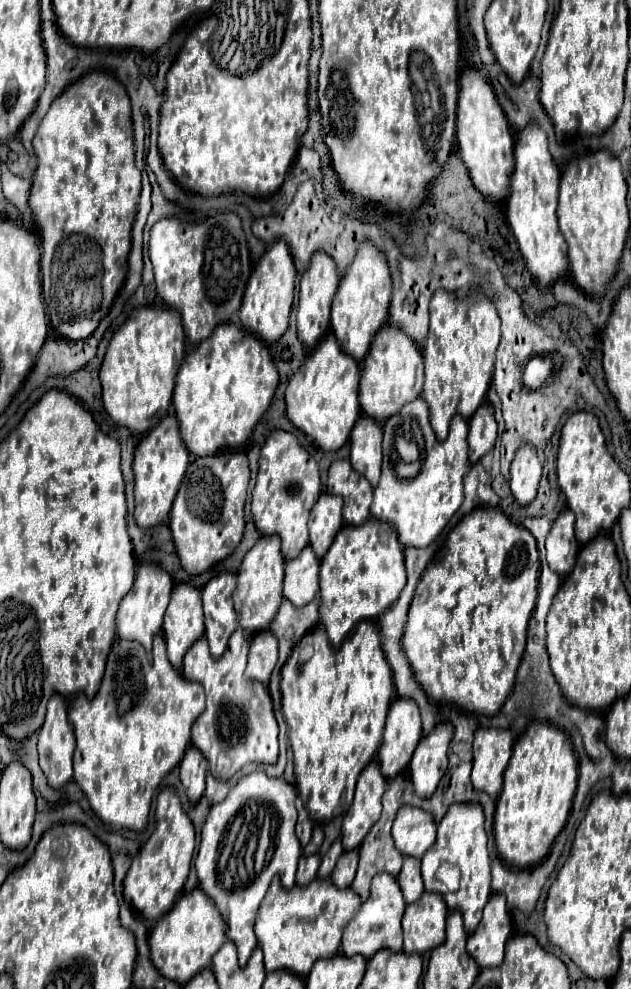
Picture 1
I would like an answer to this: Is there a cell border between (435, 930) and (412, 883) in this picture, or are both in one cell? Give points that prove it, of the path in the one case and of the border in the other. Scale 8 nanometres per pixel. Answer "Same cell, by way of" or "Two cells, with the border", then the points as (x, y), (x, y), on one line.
Two cells, with the border (408, 905), (419, 900), (419, 898), (421, 898), (421, 896), (426, 891)

